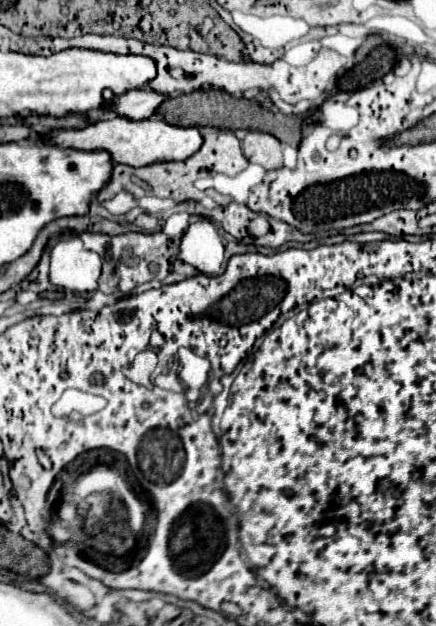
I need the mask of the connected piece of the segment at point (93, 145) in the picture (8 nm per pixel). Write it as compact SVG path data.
M115 117L109 121L97 121L81 131L51 131L47 141L61 147L73 147L83 151L107 151L115 163L125 163L131 167L143 167L161 161L185 161L199 151L203 137L197 127L177 127L169 125L163 117L133 121L127 117Z

